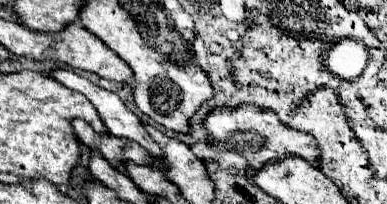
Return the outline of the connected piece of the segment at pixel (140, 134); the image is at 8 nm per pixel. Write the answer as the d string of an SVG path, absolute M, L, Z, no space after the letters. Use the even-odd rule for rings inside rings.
M54 68L54 70L48 72L48 76L52 76L54 80L58 80L60 84L64 84L70 90L76 90L76 92L84 94L92 102L92 106L98 110L98 114L100 114L100 118L102 118L102 122L104 122L104 126L108 128L110 134L130 138L130 140L138 142L154 158L162 156L160 146L148 136L148 132L144 130L138 116L134 112L130 112L114 92L108 92L108 90L92 84L90 80L78 76L72 70Z

